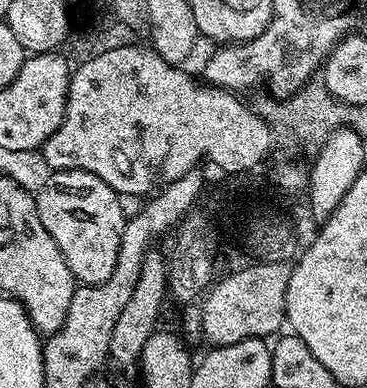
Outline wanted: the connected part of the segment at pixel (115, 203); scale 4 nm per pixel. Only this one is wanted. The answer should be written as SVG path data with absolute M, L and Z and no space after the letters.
M70 169L52 171L35 197L38 217L42 217L46 233L62 249L62 257L66 257L66 265L70 265L77 284L93 287L109 279L118 261L118 245L126 222L121 196L102 177L94 177L94 173L82 169Z

